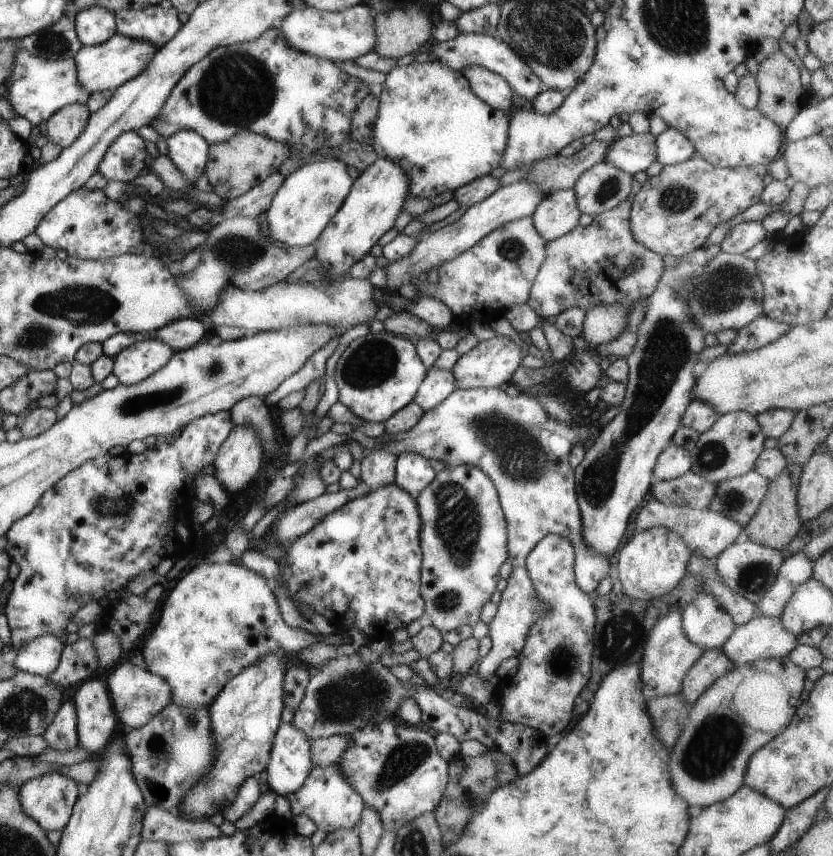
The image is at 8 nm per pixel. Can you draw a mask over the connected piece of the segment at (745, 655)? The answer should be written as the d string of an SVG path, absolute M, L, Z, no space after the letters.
M756 615L722 644L722 652L734 667L764 658L784 658L798 644L798 636L784 630L780 618Z

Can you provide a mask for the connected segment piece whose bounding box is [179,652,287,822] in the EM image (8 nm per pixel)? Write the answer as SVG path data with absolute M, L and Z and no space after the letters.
M283 652L266 654L252 666L240 671L220 690L209 706L210 728L218 751L214 766L202 776L202 780L182 798L179 816L185 821L196 822L221 814L225 806L234 802L236 791L242 782L258 772L266 770L272 743L284 710L284 676L286 660Z

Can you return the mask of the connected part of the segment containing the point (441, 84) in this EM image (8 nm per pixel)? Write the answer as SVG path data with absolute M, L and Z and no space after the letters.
M438 60L394 67L382 84L379 99L369 151L398 162L406 170L412 196L433 199L446 190L454 191L470 180L490 175L500 166L508 142L509 118L476 96L461 72L450 70Z

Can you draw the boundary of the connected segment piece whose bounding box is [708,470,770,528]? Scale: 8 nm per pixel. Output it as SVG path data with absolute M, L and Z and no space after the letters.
M754 470L730 480L722 480L708 508L733 518L742 528L746 528L758 512L769 484L767 478Z

